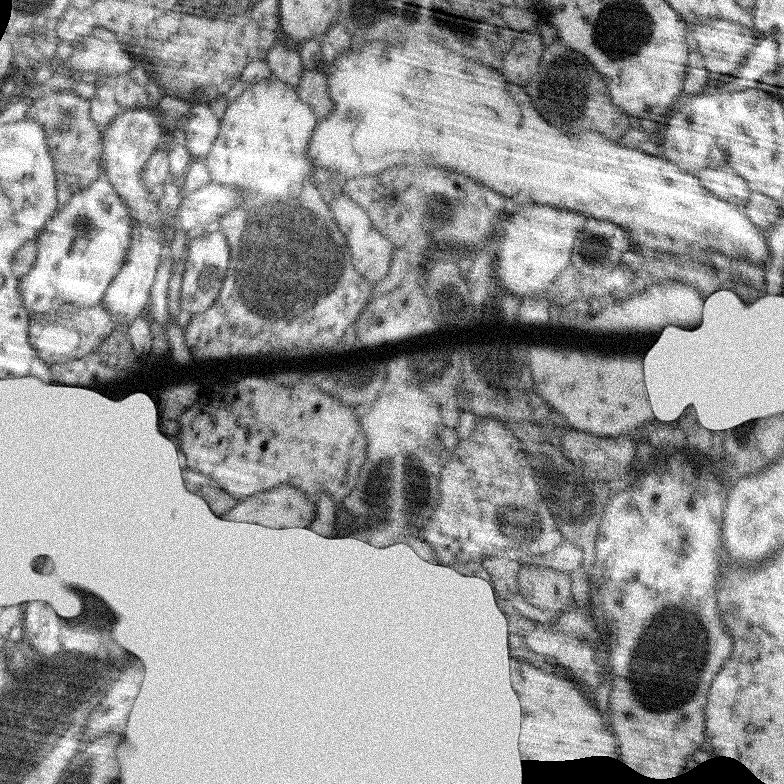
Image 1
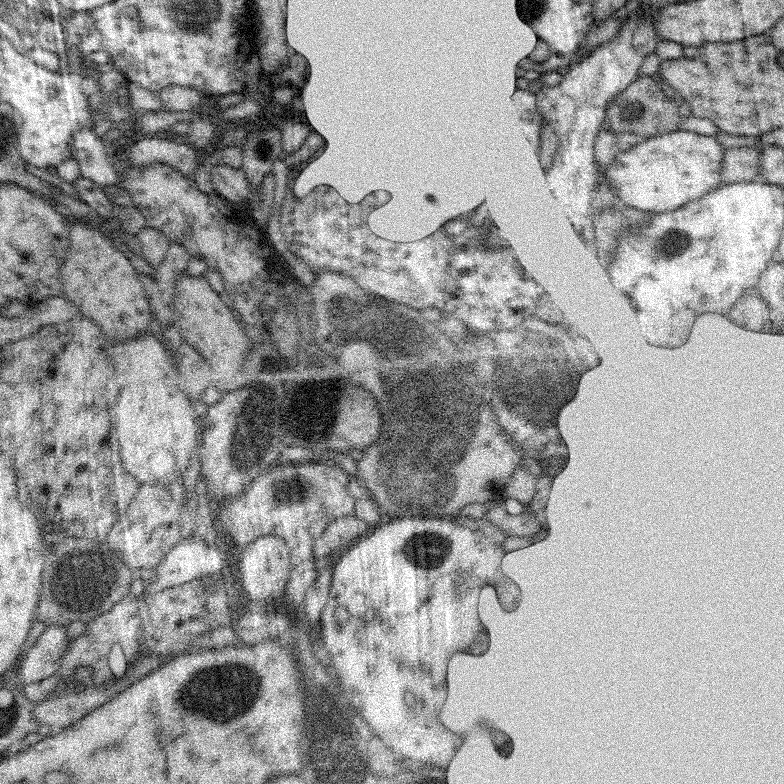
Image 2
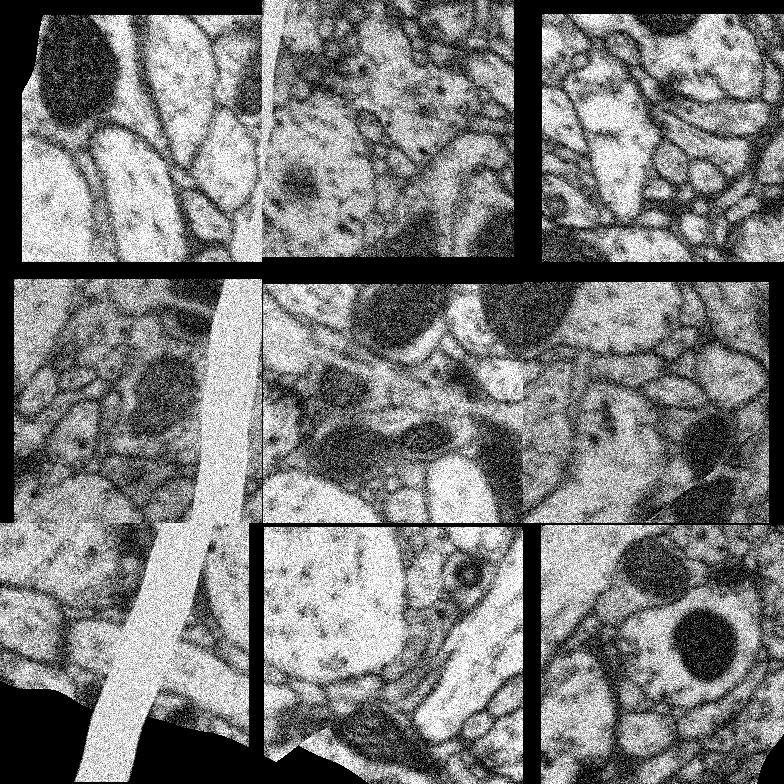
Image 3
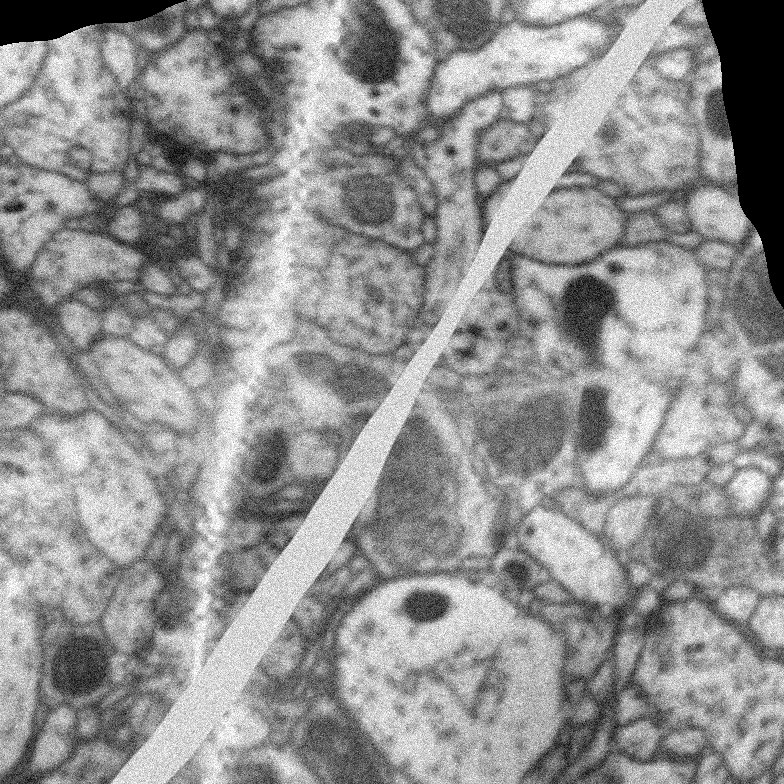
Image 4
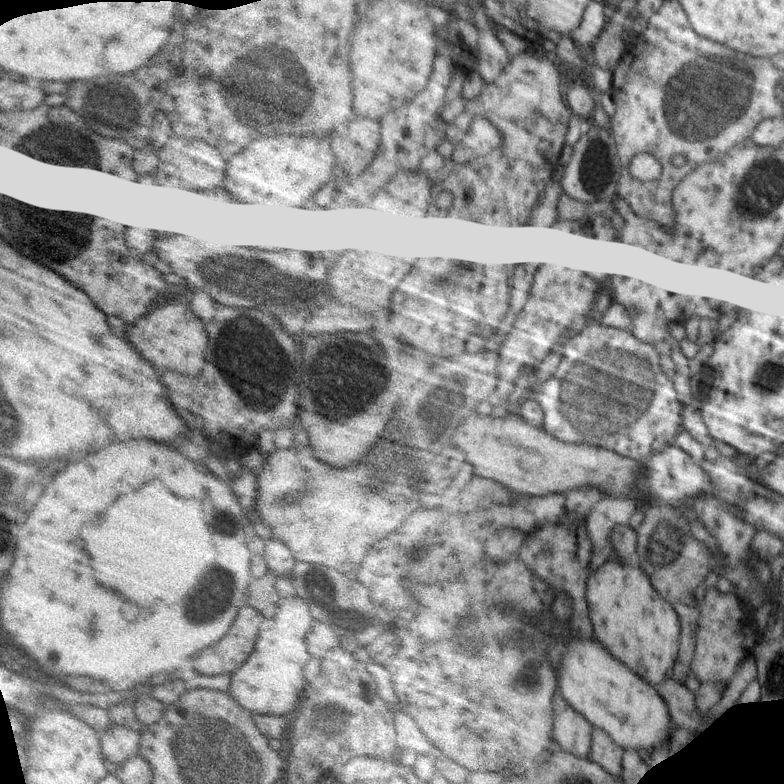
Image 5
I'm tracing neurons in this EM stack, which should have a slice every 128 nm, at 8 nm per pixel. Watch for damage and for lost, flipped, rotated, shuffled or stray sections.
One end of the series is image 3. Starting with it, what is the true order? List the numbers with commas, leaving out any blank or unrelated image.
3, 1, 4, 2, 5

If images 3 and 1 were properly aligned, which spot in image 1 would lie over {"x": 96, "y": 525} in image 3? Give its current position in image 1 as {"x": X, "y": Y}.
{"x": 643, "y": 496}

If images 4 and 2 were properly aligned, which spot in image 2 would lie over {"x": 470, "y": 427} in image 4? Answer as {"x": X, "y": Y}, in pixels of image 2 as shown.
{"x": 488, "y": 377}

